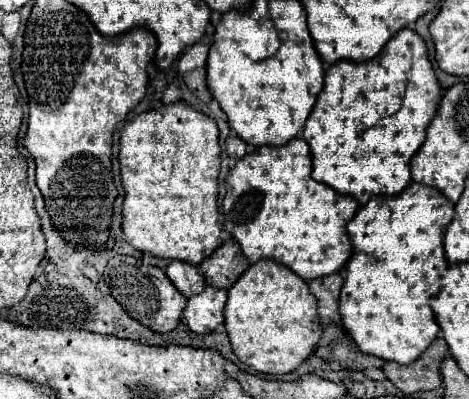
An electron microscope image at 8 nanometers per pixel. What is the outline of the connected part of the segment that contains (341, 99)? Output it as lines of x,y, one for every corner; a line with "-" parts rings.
409,28
399,30
387,42
385,50
369,62
341,60
333,64
325,72
323,92
319,94
303,128
303,138
307,140
313,156
313,180
331,186
339,194
349,194
361,204
379,194
399,194
411,182
409,160
423,144
425,126
435,116
439,100
441,88
427,58
425,42

